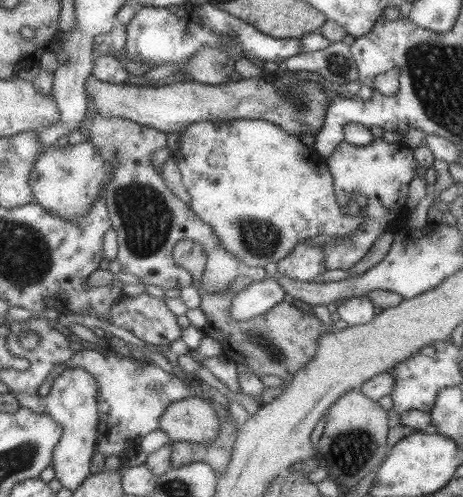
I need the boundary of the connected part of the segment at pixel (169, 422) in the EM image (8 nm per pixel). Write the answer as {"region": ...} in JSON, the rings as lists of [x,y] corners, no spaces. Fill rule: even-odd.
{"region":[[[190,396],[178,401],[169,403],[166,409],[160,414],[158,427],[160,431],[166,433],[172,441],[185,441],[194,443],[204,443],[212,441],[219,430],[220,413],[210,407],[206,398],[200,396]]]}

